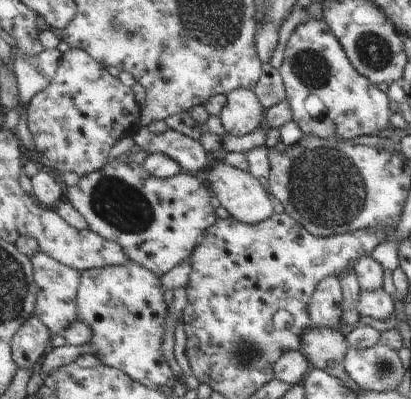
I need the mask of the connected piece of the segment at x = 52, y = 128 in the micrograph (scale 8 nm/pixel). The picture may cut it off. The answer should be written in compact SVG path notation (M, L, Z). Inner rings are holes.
M70 48L62 56L54 82L26 104L26 114L44 164L60 174L74 172L80 178L104 170L112 146L122 138L134 138L144 128L142 106L132 86L120 82L106 70L106 64L78 48Z

